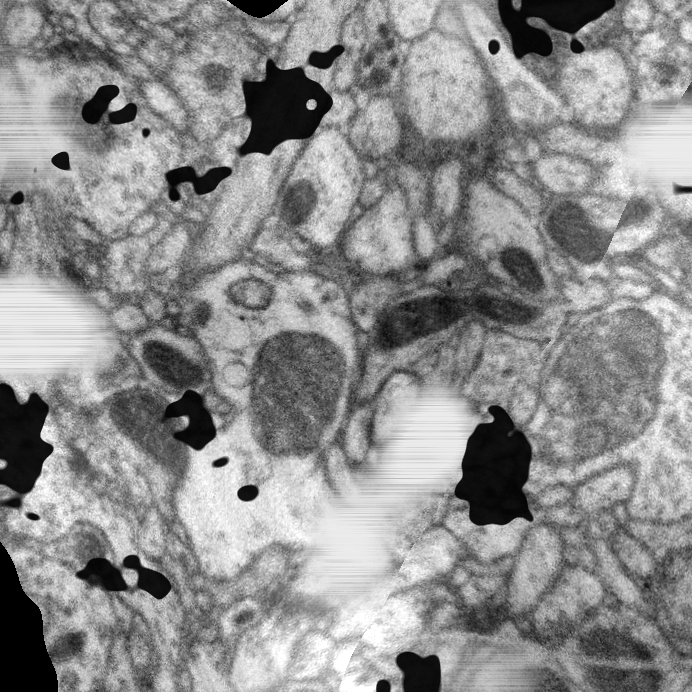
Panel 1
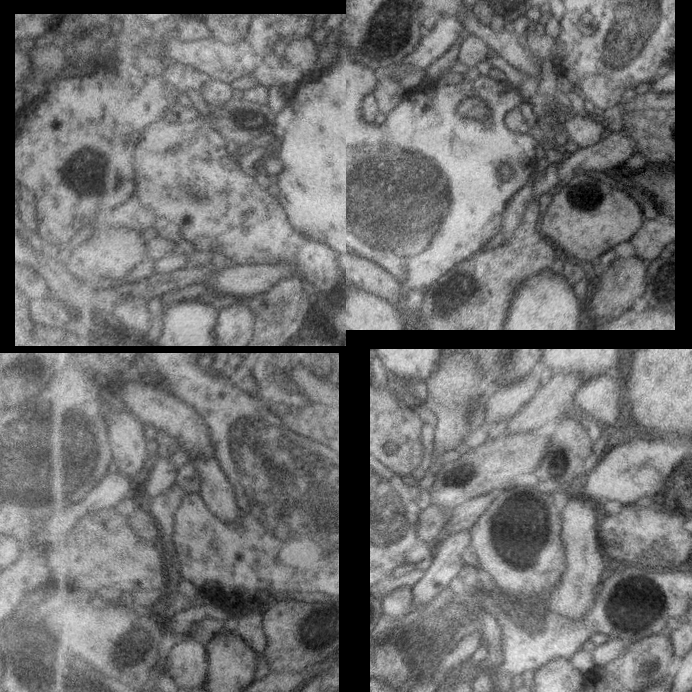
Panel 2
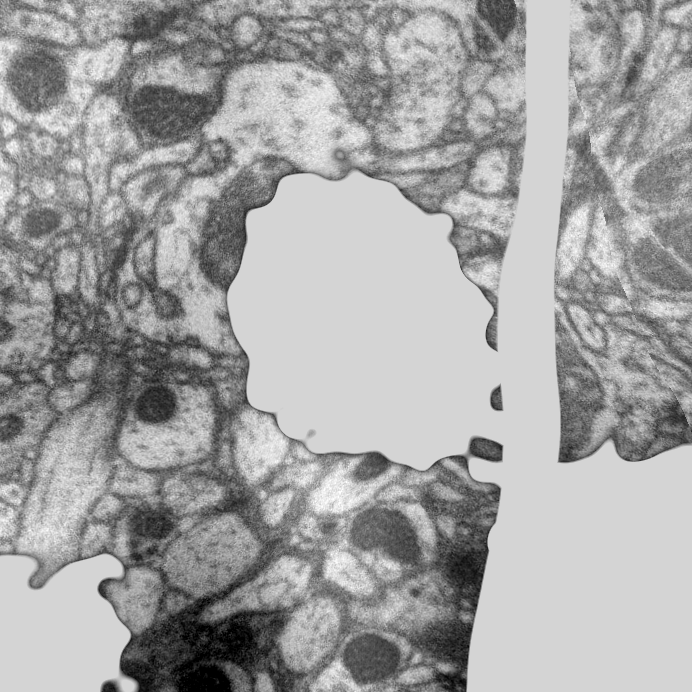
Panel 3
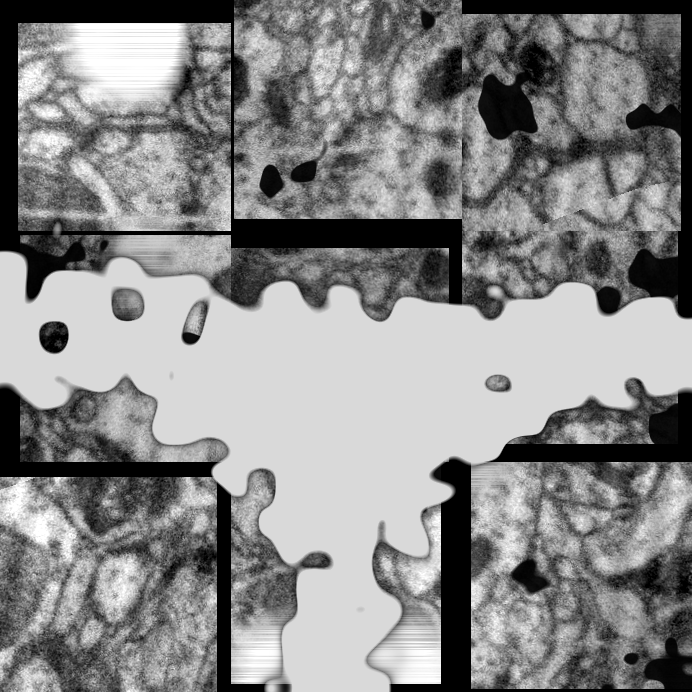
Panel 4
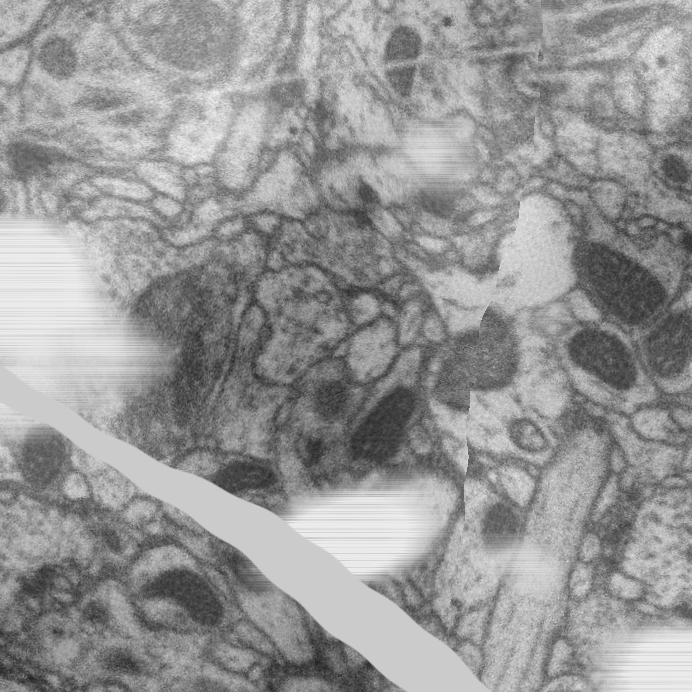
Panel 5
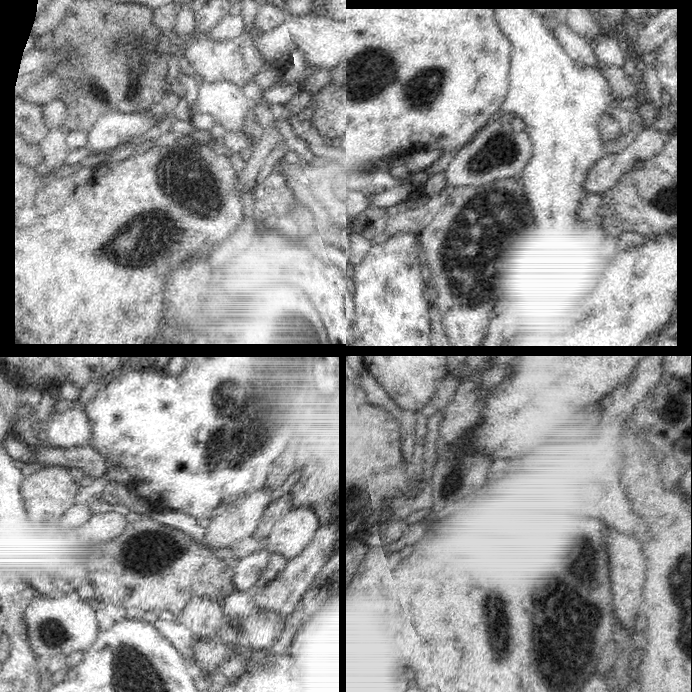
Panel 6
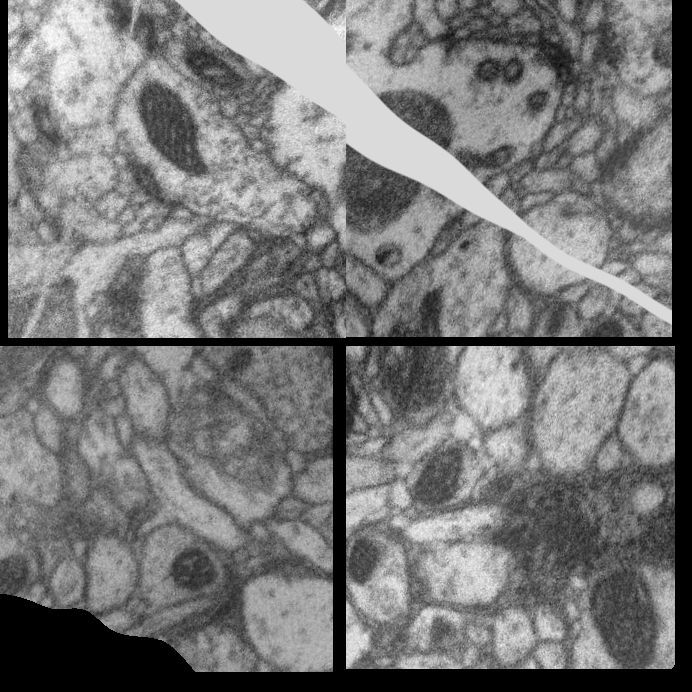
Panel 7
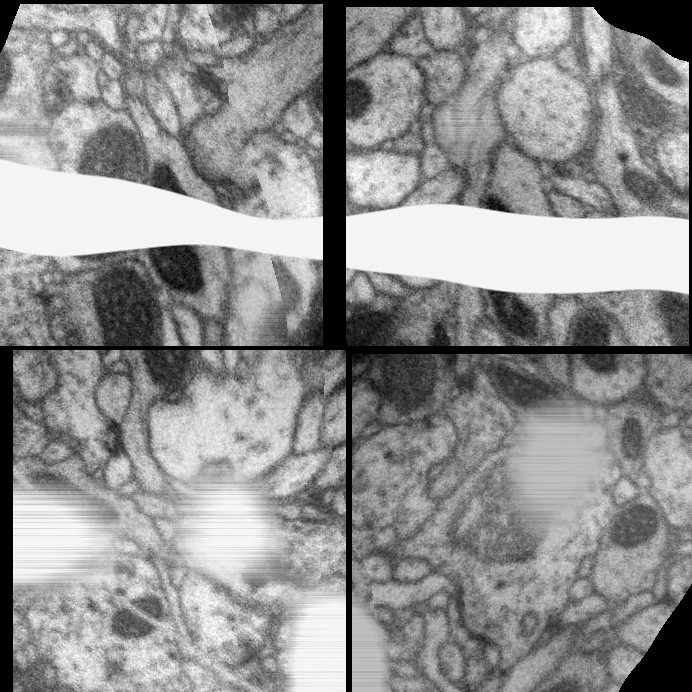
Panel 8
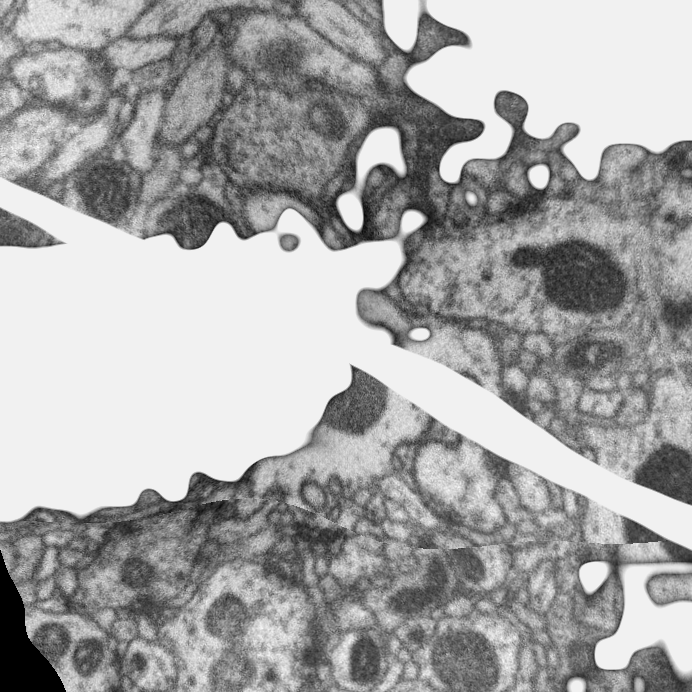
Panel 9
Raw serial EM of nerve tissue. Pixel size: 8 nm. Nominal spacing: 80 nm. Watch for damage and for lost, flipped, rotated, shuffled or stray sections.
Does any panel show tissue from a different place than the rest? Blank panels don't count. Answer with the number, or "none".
6

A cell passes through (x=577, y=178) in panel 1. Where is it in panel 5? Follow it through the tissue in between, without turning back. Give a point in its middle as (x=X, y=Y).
(x=232, y=659)

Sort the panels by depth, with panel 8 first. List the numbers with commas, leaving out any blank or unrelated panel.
8, 5, 1, 3, 2, 4, 7, 9

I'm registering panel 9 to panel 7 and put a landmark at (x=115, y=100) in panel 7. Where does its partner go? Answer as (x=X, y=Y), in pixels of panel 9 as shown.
(x=632, y=246)

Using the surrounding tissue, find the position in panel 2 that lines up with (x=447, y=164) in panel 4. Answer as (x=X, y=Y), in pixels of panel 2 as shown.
(x=98, y=177)

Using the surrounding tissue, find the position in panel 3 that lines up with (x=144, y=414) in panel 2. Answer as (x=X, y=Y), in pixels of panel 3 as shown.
(x=579, y=249)

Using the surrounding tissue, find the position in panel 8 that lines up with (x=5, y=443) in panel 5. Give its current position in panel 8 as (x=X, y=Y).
(x=653, y=556)

